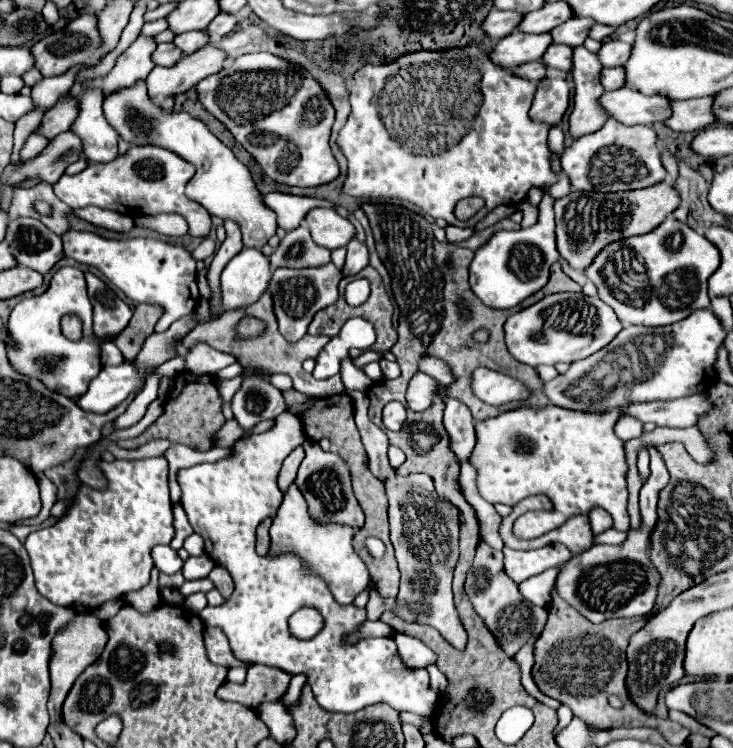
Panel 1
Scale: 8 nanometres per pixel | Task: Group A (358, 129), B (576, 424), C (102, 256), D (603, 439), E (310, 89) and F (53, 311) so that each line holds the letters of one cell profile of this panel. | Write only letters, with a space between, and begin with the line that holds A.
A
B D
C
E
F

